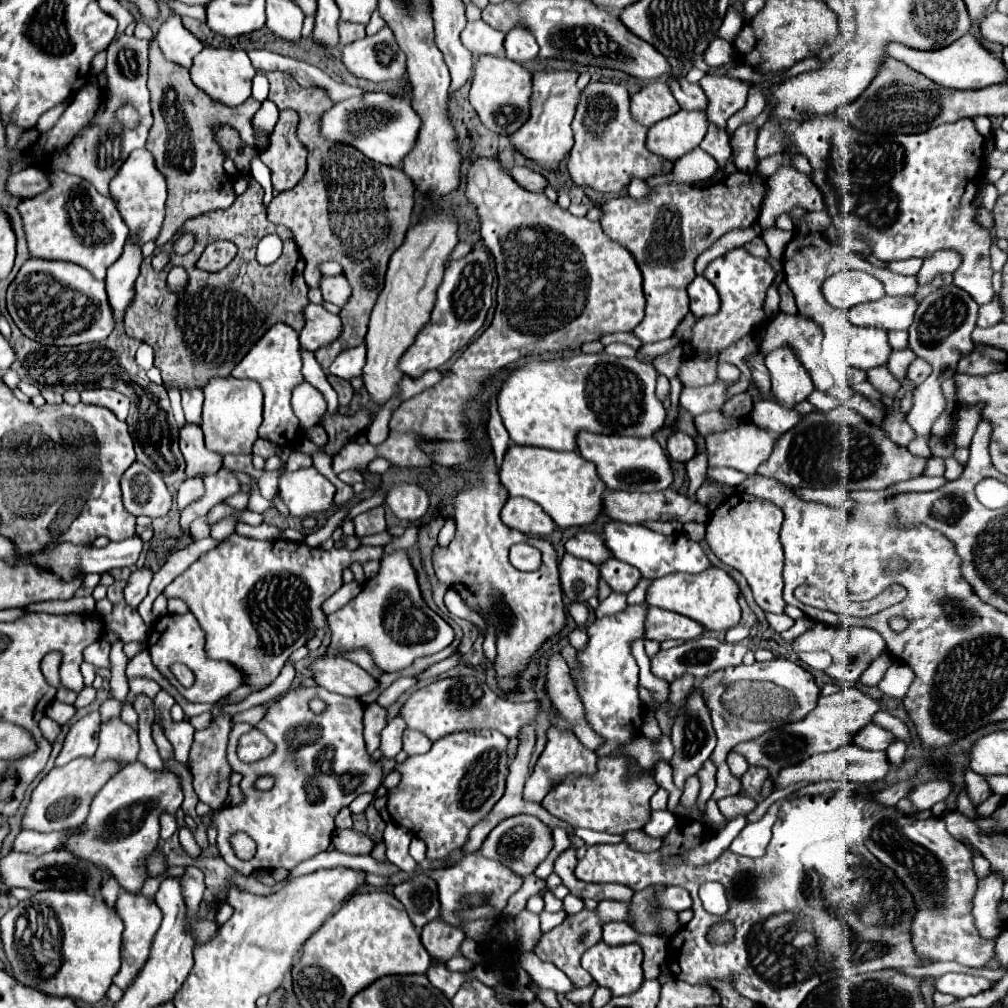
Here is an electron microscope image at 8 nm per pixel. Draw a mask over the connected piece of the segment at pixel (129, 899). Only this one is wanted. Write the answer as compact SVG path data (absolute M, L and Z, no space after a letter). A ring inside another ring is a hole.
M124 891L120 893L120 897L116 901L116 911L118 911L120 919L124 921L124 933L122 933L122 951L120 951L122 965L120 965L120 973L116 973L114 983L120 989L128 989L128 985L134 981L136 973L142 969L142 965L148 959L148 951L150 951L154 935L160 927L162 915L160 915L158 905L152 899L146 899L142 895L130 895L130 893L124 893Z

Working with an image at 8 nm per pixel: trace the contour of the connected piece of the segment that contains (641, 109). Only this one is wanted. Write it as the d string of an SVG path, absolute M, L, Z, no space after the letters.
M654 81L630 97L630 109L638 123L652 127L654 123L674 115L680 105L662 81Z

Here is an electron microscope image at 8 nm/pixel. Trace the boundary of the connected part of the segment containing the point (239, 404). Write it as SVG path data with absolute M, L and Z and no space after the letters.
M214 377L204 387L204 411L202 411L202 431L206 447L226 453L250 453L254 441L258 439L258 427L262 423L262 389L256 381L236 379L236 377Z

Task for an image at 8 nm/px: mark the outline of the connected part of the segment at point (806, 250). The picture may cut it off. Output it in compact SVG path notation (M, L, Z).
M794 235L794 239L788 243L786 251L784 251L784 275L786 275L786 283L788 287L792 289L794 293L794 299L796 299L796 307L798 307L798 313L816 321L822 329L824 329L824 337L822 341L822 350L818 353L818 371L826 371L832 375L832 381L834 385L828 389L828 391L822 391L828 394L832 394L832 397L848 404L849 407L858 411L862 416L868 419L870 422L880 425L883 421L885 413L871 403L866 397L864 397L858 391L854 391L852 387L846 385L846 381L850 379L850 371L852 369L860 369L860 367L854 367L848 363L848 359L844 357L844 343L850 341L852 335L852 327L858 327L850 321L848 317L848 311L842 311L842 309L836 309L832 305L826 303L826 299L822 297L822 283L826 277L838 273L838 271L844 271L844 269L858 269L858 271L866 271L870 273L872 277L876 277L878 281L884 283L884 289L888 295L892 297L898 297L898 295L914 295L916 289L918 289L918 281L916 277L904 277L904 275L898 275L898 273L892 273L888 269L882 269L882 267L874 267L872 263L868 263L862 255L854 253L854 251L848 251L846 247L842 245L832 245L828 243L824 237L818 237L818 235Z

